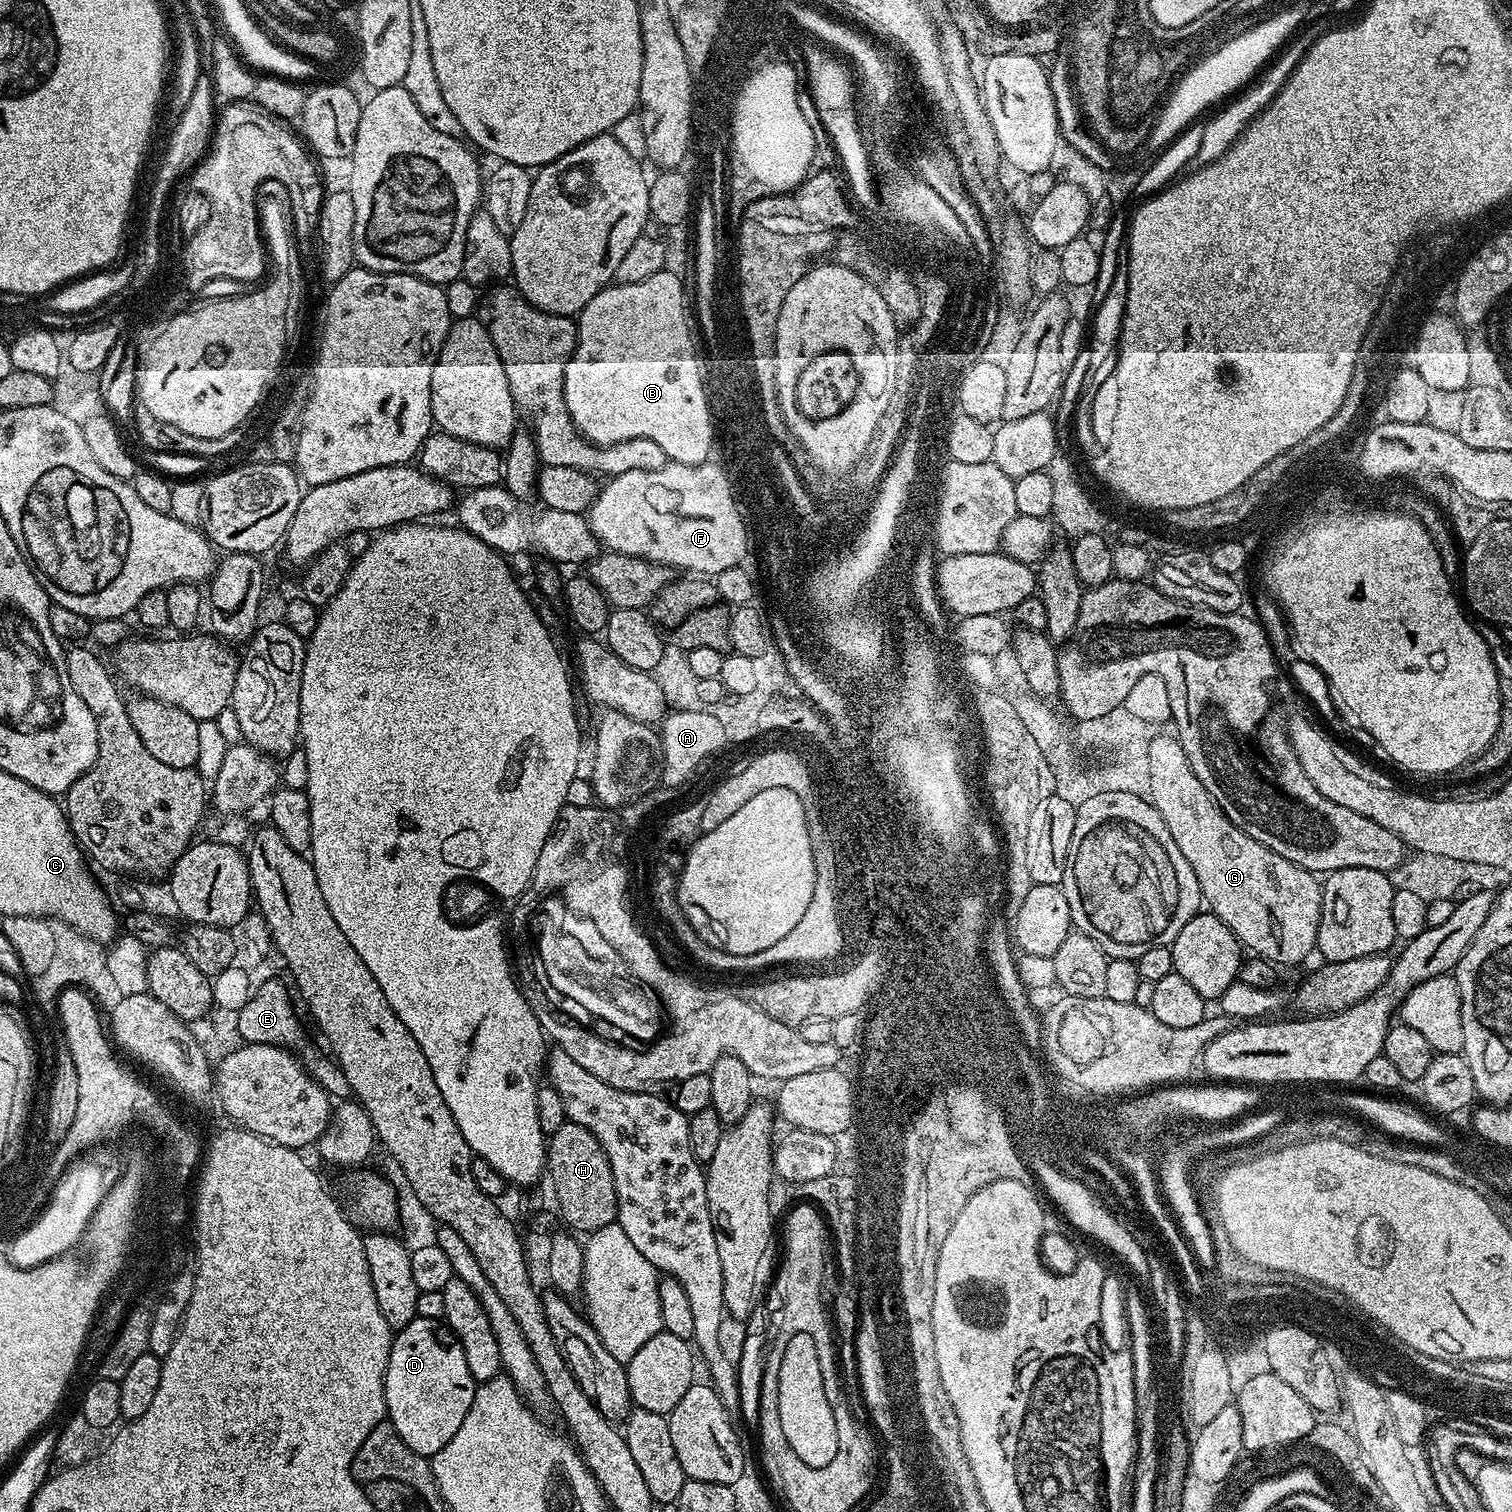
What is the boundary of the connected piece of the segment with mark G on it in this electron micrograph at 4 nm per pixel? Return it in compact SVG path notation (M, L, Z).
M1158 734L1152 746L1152 784L1156 794L1156 809L1166 822L1182 858L1190 862L1194 878L1198 878L1203 903L1212 915L1218 917L1240 941L1249 953L1271 964L1300 964L1308 955L1316 952L1316 939L1320 925L1320 907L1322 906L1322 884L1313 873L1299 868L1294 862L1274 854L1262 842L1250 838L1246 833L1230 823L1226 814L1212 801L1212 795L1198 782L1194 770L1188 761L1185 745L1180 745L1172 736Z

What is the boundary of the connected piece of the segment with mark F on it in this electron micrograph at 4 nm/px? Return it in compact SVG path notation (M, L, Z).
M669 462L658 470L626 470L605 484L586 519L607 551L666 564L673 570L689 568L692 574L725 572L743 561L750 532L728 500L726 476L716 462Z

